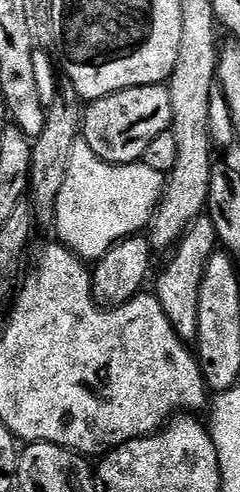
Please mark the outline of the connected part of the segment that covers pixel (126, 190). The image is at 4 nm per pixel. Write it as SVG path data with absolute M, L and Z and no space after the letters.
M80 138L73 146L73 154L69 158L69 170L65 174L65 186L61 186L55 203L53 227L59 235L56 236L58 243L71 249L84 262L100 260L112 246L129 239L130 236L140 235L150 225L155 219L155 209L163 199L164 191L165 176L152 166L144 162L110 164L97 158L97 154L93 154L90 146Z

